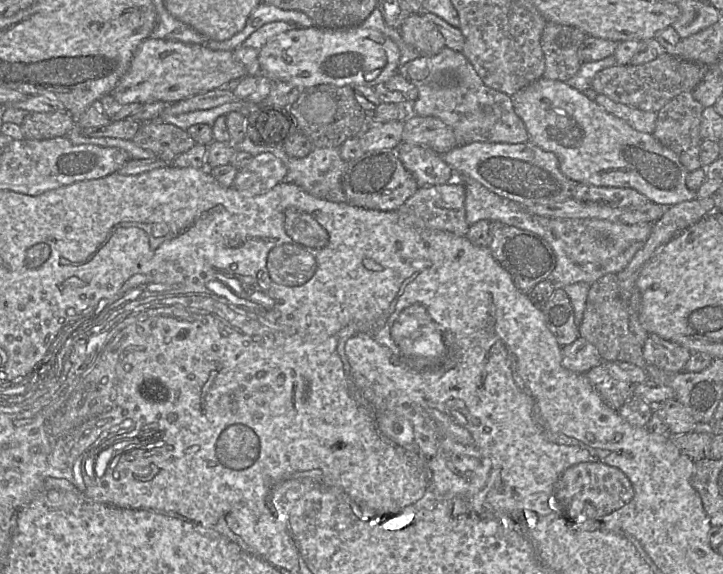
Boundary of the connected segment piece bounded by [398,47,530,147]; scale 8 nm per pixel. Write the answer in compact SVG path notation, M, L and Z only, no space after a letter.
M445 47L436 55L420 56L407 62L399 68L398 74L418 90L418 97L412 104L413 115L440 119L453 130L457 147L474 142L518 144L530 140L523 121L514 111L512 97L486 86L461 52Z

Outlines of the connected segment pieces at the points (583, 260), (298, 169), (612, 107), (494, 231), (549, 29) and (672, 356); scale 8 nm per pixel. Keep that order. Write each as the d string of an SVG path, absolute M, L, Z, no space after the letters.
M538 216L537 221L564 242L566 253L573 262L580 265L593 263L599 266L620 255L631 244L644 243L653 227L653 223L628 225L607 219L556 219Z
M245 137L237 146L237 151L248 152L253 157L260 153L272 153L287 167L287 174L282 182L295 184L317 198L330 202L347 202L341 183L347 162L340 157L338 148L313 148L307 156L293 158L285 153L283 147L258 145L248 137Z
M597 94L595 103L601 106L607 113L624 120L637 131L652 134L656 128L656 112L643 111L617 103L602 94Z
M491 222L488 248L493 258L511 275L516 288L525 294L529 294L539 282L549 279L556 265L555 253L543 237L502 222Z
M547 22L541 36L545 58L542 78L568 81L579 70L579 49L588 35L579 28Z
M648 334L643 356L649 364L667 372L677 373L685 370L691 351L656 334Z

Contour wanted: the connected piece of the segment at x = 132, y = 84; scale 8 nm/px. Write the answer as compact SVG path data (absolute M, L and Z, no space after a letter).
M149 37L140 44L129 69L118 81L111 94L121 104L132 102L145 104L156 101L169 104L216 88L233 85L246 75L248 73L245 66L234 58L233 51L214 51L203 45Z

